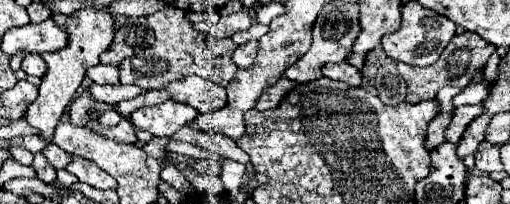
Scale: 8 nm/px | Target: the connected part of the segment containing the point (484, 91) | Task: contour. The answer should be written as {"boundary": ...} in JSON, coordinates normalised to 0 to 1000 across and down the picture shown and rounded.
{"boundary":[[[951,387],[939,407],[922,412],[888,480],[886,510],[892,529],[906,515],[939,510],[957,471],[957,431],[961,431],[961,407]]]}

